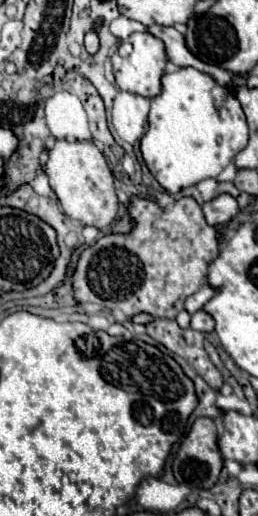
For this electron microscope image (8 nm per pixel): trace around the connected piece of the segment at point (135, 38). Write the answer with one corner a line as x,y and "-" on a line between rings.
148,31
132,33
130,43
134,45
130,57
122,59
118,53
112,55
116,85
122,91
136,93
148,99
156,97
162,91
160,79
168,61
164,43

